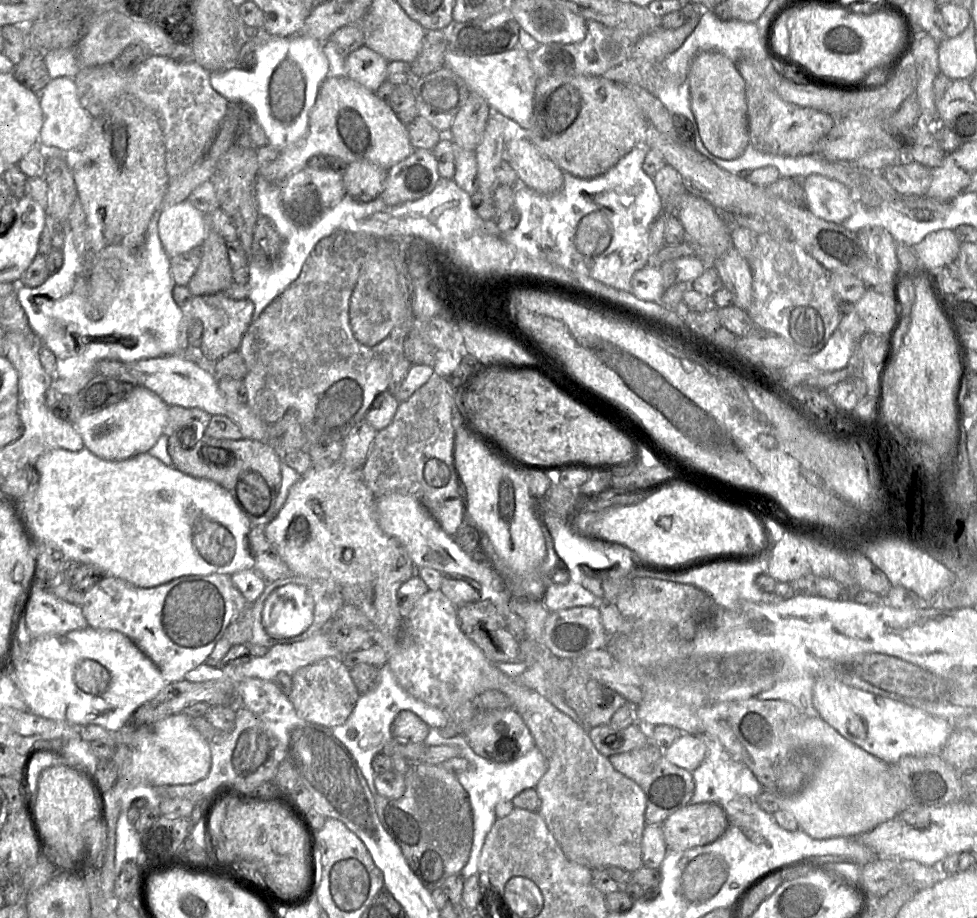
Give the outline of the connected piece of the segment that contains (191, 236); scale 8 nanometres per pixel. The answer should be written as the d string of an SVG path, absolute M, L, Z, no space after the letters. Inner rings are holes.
M188 200L161 207L158 233L168 256L174 257L192 249L200 249L207 235L206 214Z

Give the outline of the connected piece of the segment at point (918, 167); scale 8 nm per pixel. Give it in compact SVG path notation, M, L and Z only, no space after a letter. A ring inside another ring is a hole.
M916 161L889 165L882 170L882 175L900 196L925 196L932 181L932 169Z

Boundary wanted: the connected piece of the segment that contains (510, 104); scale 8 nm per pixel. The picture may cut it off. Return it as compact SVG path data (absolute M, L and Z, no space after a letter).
M520 46L498 54L475 57L457 55L447 47L444 65L463 79L470 93L484 98L493 111L512 120L523 131L529 131L533 126L535 89L540 80L529 55Z

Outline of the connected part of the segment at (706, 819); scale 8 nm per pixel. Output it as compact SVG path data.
M717 803L688 804L661 823L668 851L684 851L720 838L728 827L724 809Z

